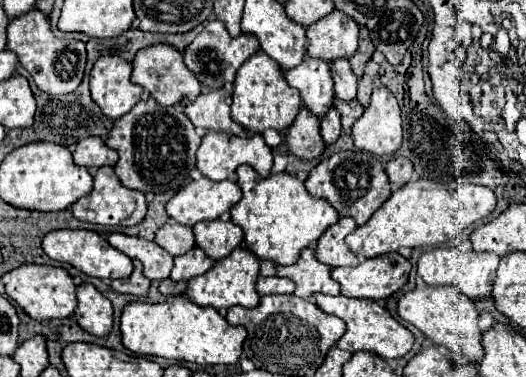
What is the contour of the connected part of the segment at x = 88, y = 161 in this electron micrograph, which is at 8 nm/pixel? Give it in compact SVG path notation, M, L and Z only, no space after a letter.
M88 137L80 141L74 149L74 163L88 169L98 169L104 165L116 165L118 153L104 145L100 137Z

